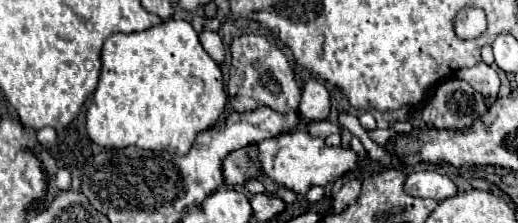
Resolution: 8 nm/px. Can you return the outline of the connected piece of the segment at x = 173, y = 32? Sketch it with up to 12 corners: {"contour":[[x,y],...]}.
{"contour":[[185,20],[111,34],[87,108],[99,146],[185,156],[223,114]]}

